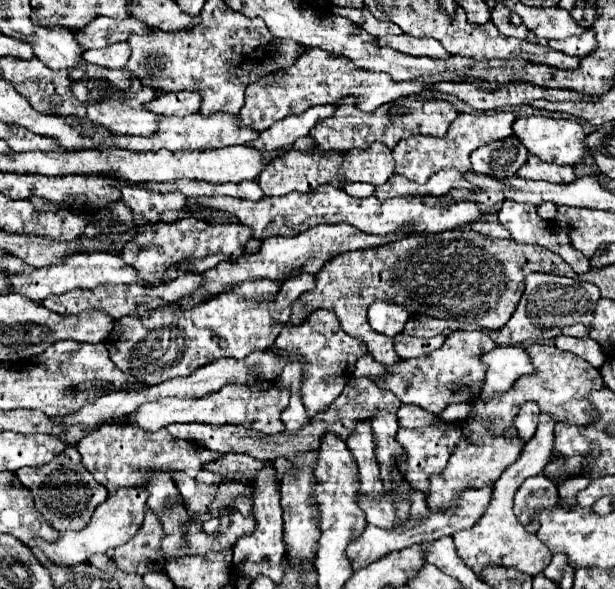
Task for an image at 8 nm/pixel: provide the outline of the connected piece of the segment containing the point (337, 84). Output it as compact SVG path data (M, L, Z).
M307 48L305 54L287 70L277 70L273 74L267 74L247 86L245 106L241 108L239 120L247 128L255 128L257 132L263 132L273 122L279 122L293 114L301 114L305 108L311 108L317 104L331 104L343 96L355 96L357 98L355 102L363 112L373 112L381 104L397 100L399 96L419 94L441 80L443 80L441 76L429 76L429 78L417 78L407 82L395 82L385 72L359 70L355 68L355 64L351 64L351 60L343 56L323 52L321 48Z

